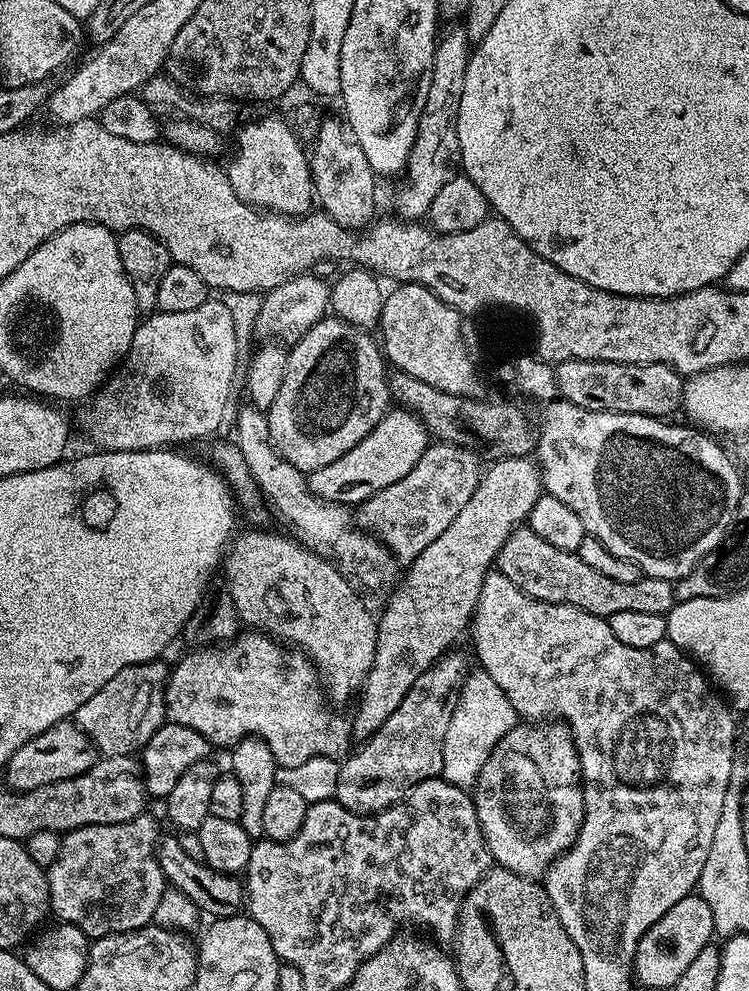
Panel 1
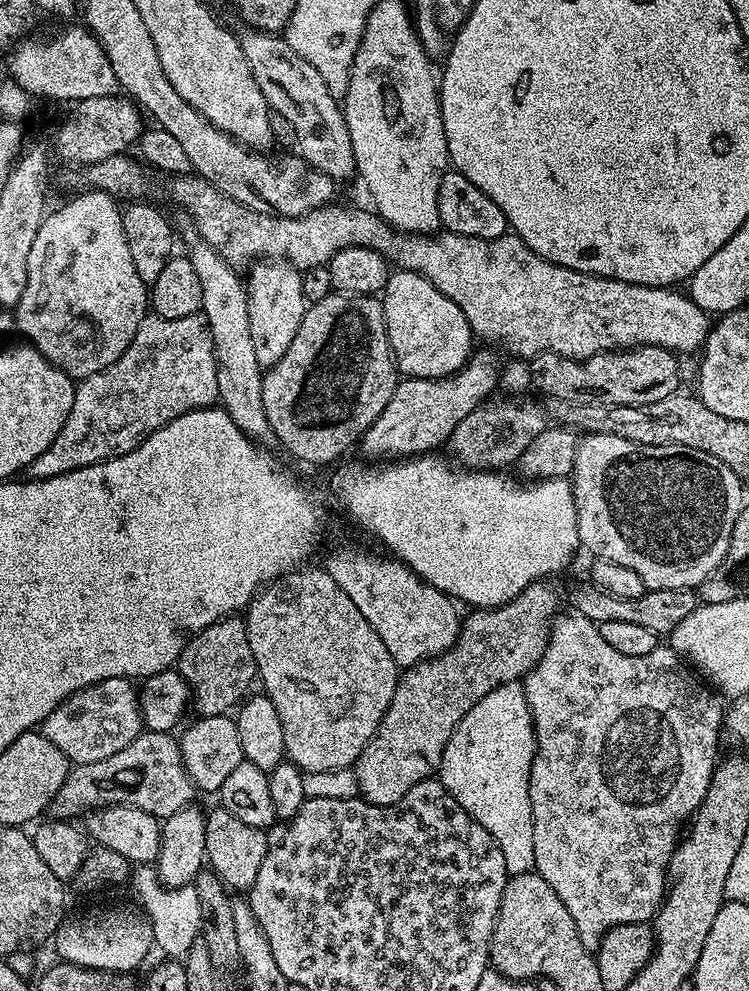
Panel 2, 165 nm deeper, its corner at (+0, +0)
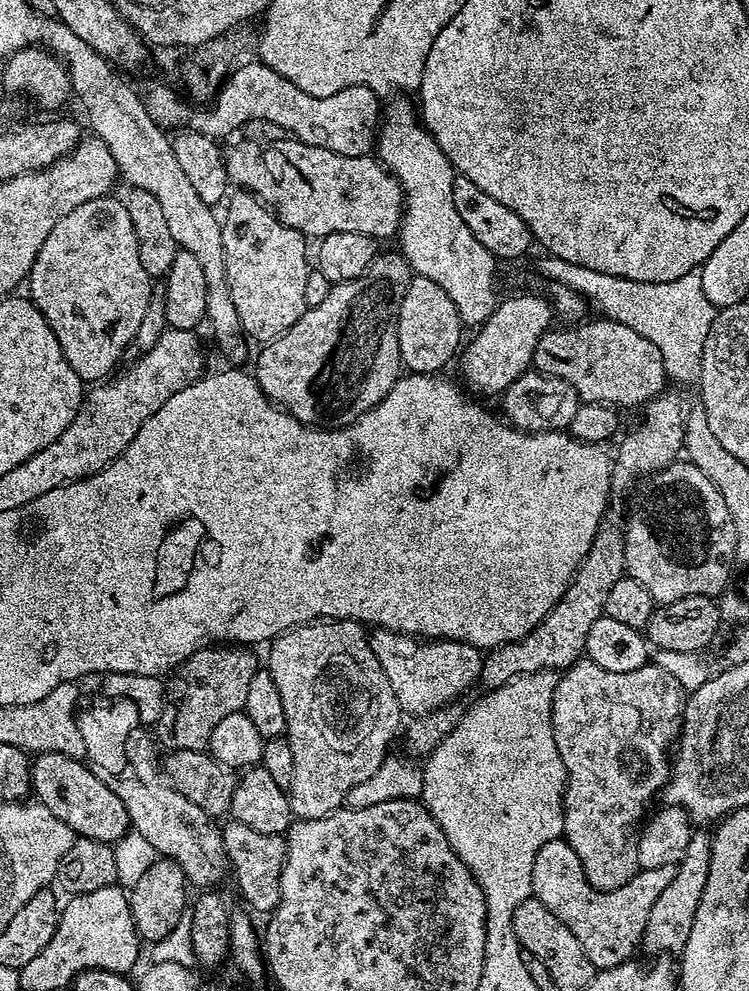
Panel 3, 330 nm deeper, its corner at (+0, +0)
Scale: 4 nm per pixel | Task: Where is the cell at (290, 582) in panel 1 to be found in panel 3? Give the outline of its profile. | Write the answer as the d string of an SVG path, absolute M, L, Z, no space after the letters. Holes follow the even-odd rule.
M324 620L323 622L313 622L310 624L297 624L296 627L288 629L275 640L267 645L268 664L266 671L270 678L274 678L274 686L278 686L278 694L282 697L282 707L286 709L286 735L290 742L290 751L294 754L294 782L291 788L287 789L288 801L292 807L292 814L296 820L313 820L322 818L326 814L335 812L337 808L344 804L346 794L358 786L358 782L366 782L378 766L382 766L385 756L389 755L392 739L397 739L396 716L398 717L398 705L394 698L394 690L390 686L390 681L386 679L386 670L378 663L378 658L374 658L374 650L370 650L368 645L369 633L365 625L358 620Z

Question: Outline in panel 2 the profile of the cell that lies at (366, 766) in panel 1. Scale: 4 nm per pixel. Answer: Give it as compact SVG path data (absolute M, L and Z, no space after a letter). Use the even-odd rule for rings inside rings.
M551 583L528 584L522 594L518 594L509 604L500 608L481 608L472 610L463 617L460 636L449 652L444 652L432 660L423 660L412 668L399 673L394 698L370 742L354 765L358 778L360 796L367 804L390 806L397 804L418 782L437 775L446 742L454 734L458 722L475 704L482 702L490 690L503 684L515 684L528 675L530 669L542 658L548 649L548 636L552 632L560 608L560 596L551 588Z

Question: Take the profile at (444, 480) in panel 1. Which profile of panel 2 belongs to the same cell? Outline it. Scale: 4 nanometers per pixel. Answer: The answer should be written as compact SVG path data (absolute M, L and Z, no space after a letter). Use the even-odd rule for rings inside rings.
M516 396L513 400L489 399L475 408L458 426L454 434L448 439L447 451L452 451L451 459L457 465L469 470L508 470L515 465L520 456L542 434L546 427L546 412L532 400L523 400ZM545 416L545 420L544 420ZM456 459L456 460L455 460Z

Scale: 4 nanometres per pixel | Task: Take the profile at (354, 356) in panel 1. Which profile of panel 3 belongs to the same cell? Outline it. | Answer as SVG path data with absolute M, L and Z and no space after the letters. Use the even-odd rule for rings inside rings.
M381 251L373 258L371 266L362 273L359 280L351 280L345 284L333 284L330 294L326 294L326 299L319 306L305 310L302 318L298 318L298 322L294 322L294 326L290 326L290 330L286 330L278 338L267 341L261 347L264 349L256 356L254 375L257 386L264 391L266 398L271 400L277 408L282 408L291 414L298 423L306 424L309 428L345 428L354 423L358 418L362 418L362 414L366 414L374 406L378 406L378 402L382 402L382 398L386 398L386 394L390 394L390 390L402 375L396 315L402 306L402 298L406 294L408 283L411 282L413 275L412 269L409 268L408 263L405 262L399 251Z

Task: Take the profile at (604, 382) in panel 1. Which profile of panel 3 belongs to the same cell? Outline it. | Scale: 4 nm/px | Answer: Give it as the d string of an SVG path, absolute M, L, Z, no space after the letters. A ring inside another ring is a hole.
M585 319L571 326L556 326L544 332L542 338L538 338L538 346L534 346L532 368L566 382L586 404L632 408L635 404L647 404L665 391L662 354L658 354L654 342L642 338L642 334L630 330L630 326L622 326L617 320L595 319Z

